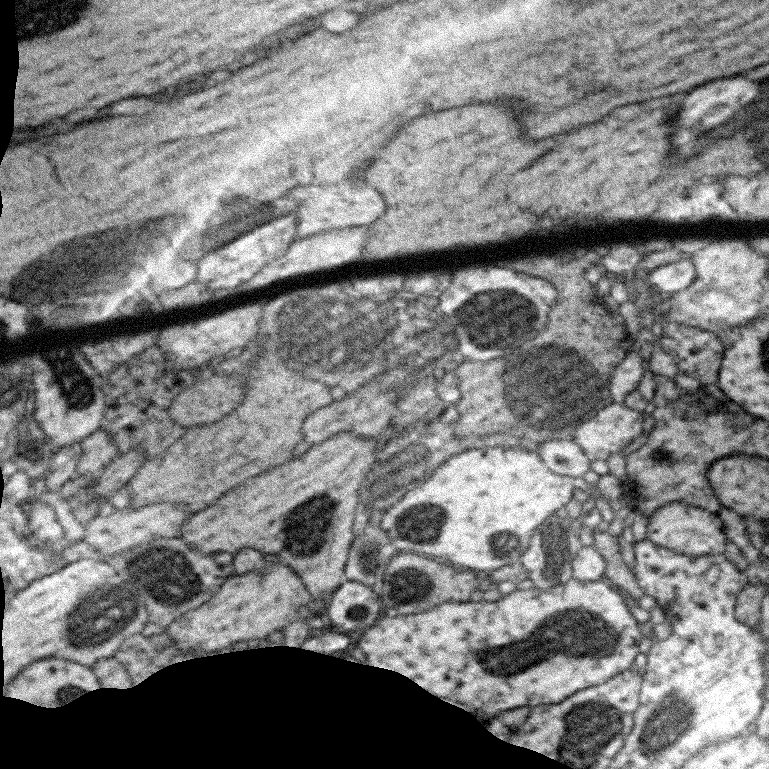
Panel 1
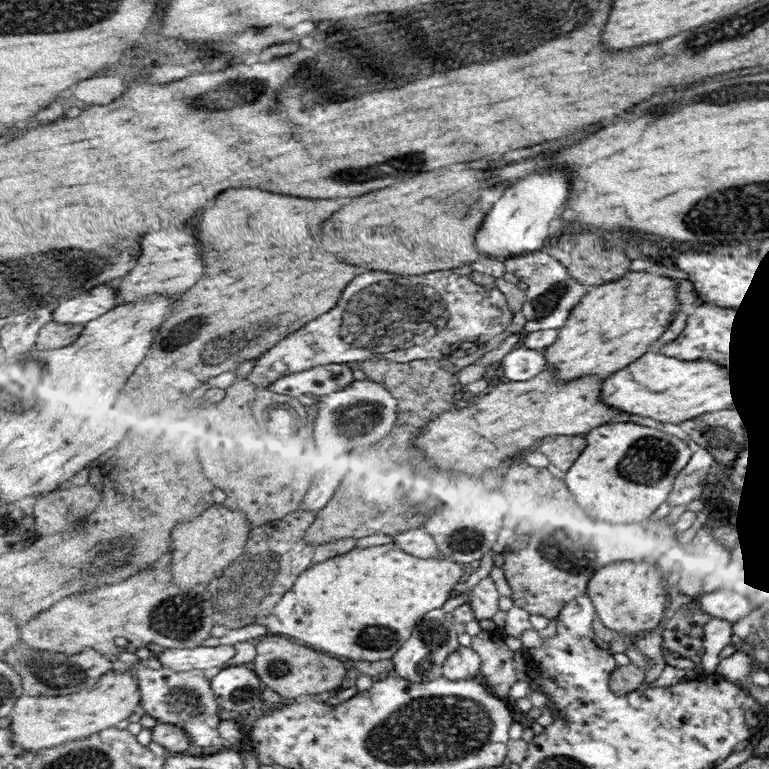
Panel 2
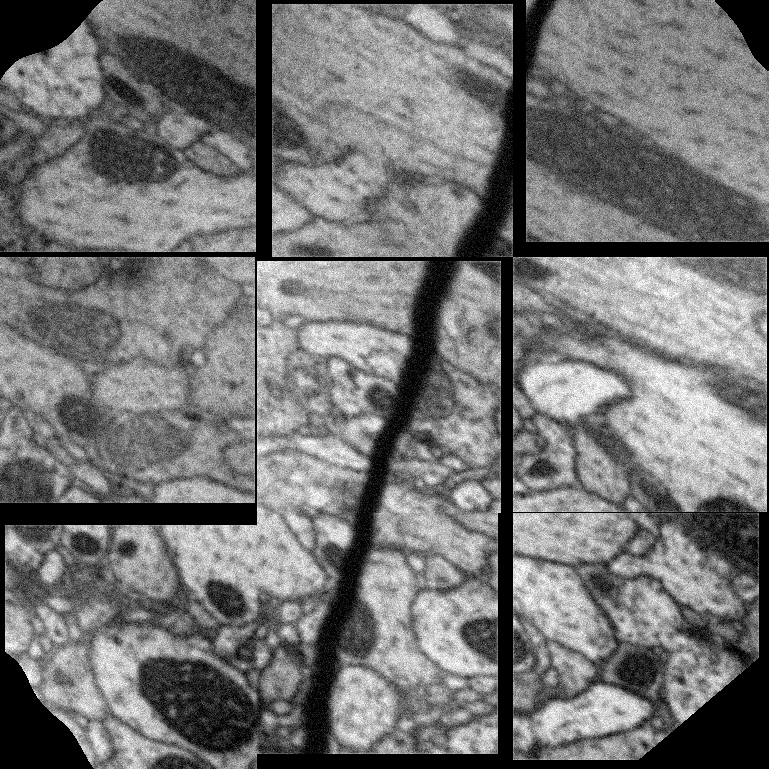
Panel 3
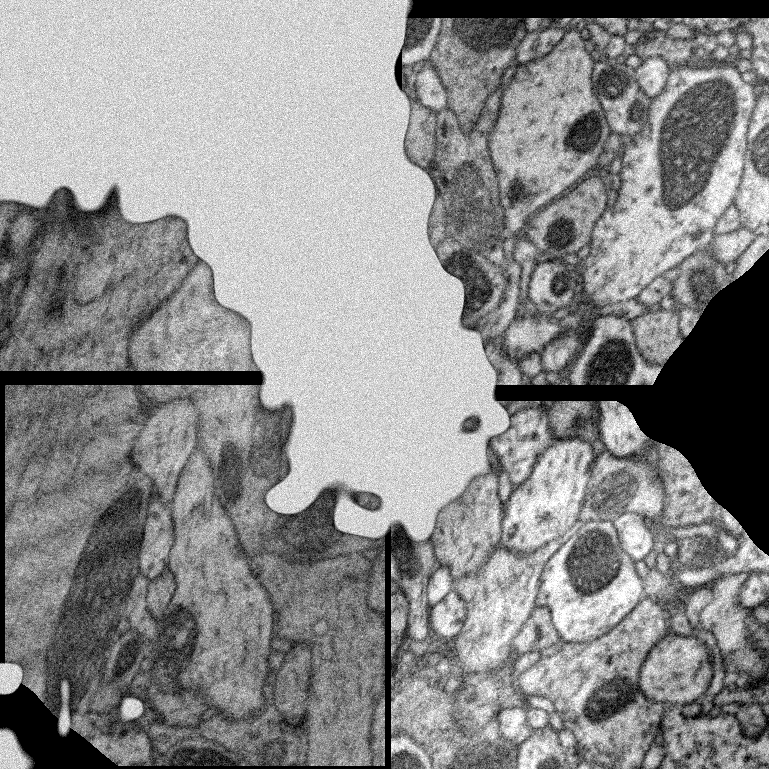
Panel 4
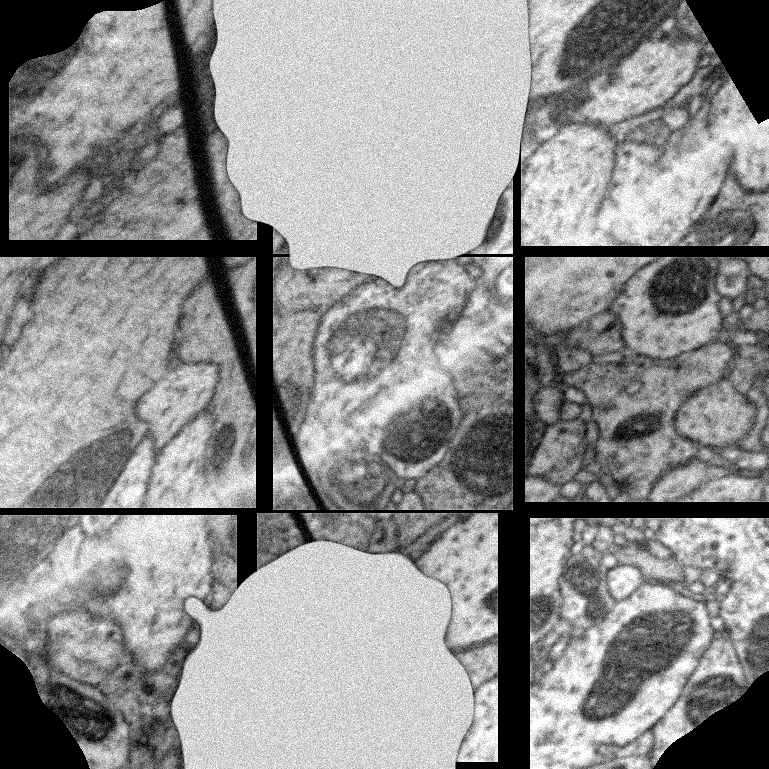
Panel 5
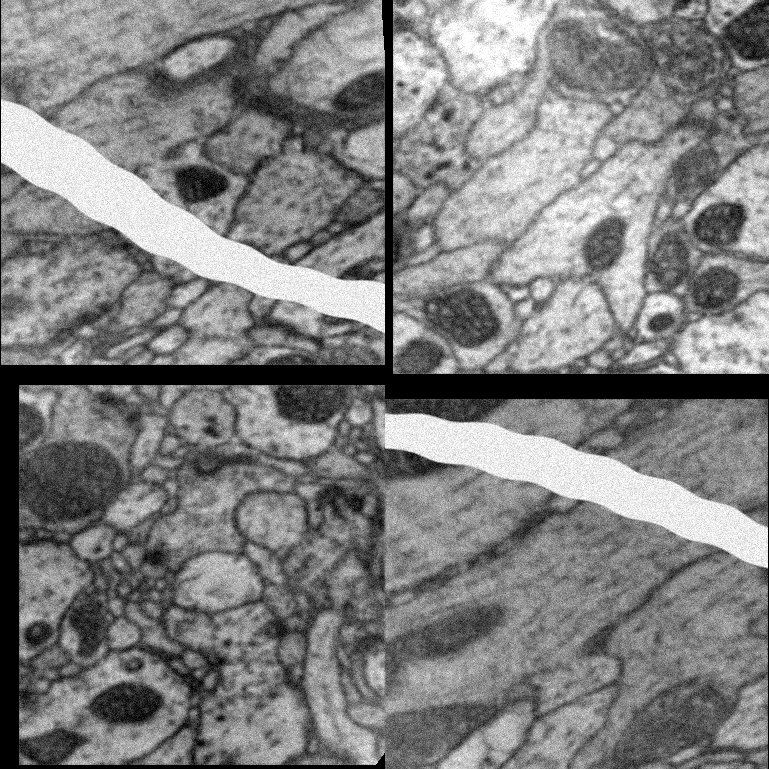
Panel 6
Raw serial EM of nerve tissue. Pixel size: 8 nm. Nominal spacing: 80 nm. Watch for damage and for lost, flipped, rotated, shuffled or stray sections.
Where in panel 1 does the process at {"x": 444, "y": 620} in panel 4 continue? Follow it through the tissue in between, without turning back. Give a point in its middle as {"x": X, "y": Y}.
{"x": 678, "y": 278}

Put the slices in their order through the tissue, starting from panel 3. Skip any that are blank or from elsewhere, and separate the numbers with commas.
3, 2, 4, 5, 1, 6

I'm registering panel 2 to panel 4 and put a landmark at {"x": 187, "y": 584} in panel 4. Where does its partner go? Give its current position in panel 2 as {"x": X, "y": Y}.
{"x": 71, "y": 353}

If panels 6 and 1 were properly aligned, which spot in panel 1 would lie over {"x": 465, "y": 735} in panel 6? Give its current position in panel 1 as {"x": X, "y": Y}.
{"x": 231, "y": 232}

